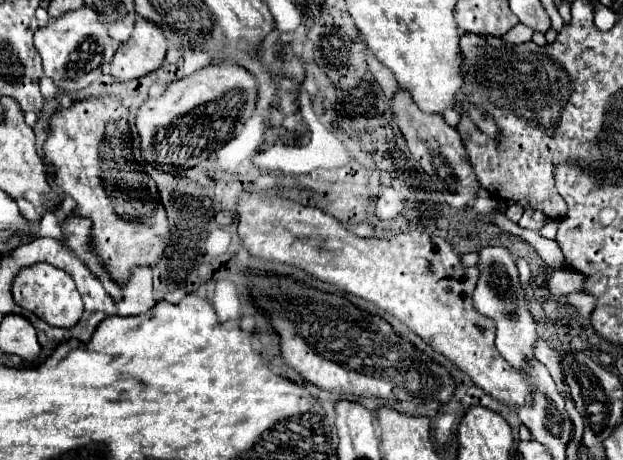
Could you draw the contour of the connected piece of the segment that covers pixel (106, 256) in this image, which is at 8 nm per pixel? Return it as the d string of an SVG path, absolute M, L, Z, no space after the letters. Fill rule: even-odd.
M110 96L74 102L72 108L52 116L52 130L44 144L46 160L56 168L54 180L58 190L78 202L76 216L88 216L94 222L94 254L102 258L106 270L120 286L128 282L134 266L156 264L170 240L166 212L156 188L140 172L132 172L132 180L126 180L126 158L132 156L128 114L128 108ZM126 182L140 186L128 186Z

